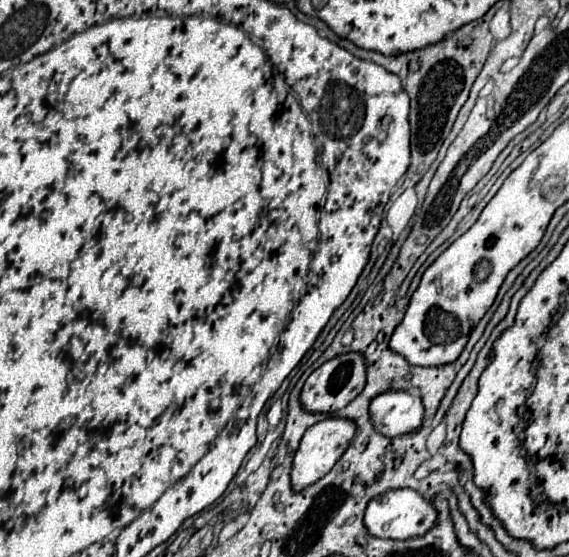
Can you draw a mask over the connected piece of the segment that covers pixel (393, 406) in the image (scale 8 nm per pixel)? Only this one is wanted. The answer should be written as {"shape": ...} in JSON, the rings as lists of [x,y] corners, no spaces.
{"shape":[[[390,389],[376,395],[370,405],[370,421],[374,429],[386,437],[418,431],[424,419],[424,405],[418,393]]]}

